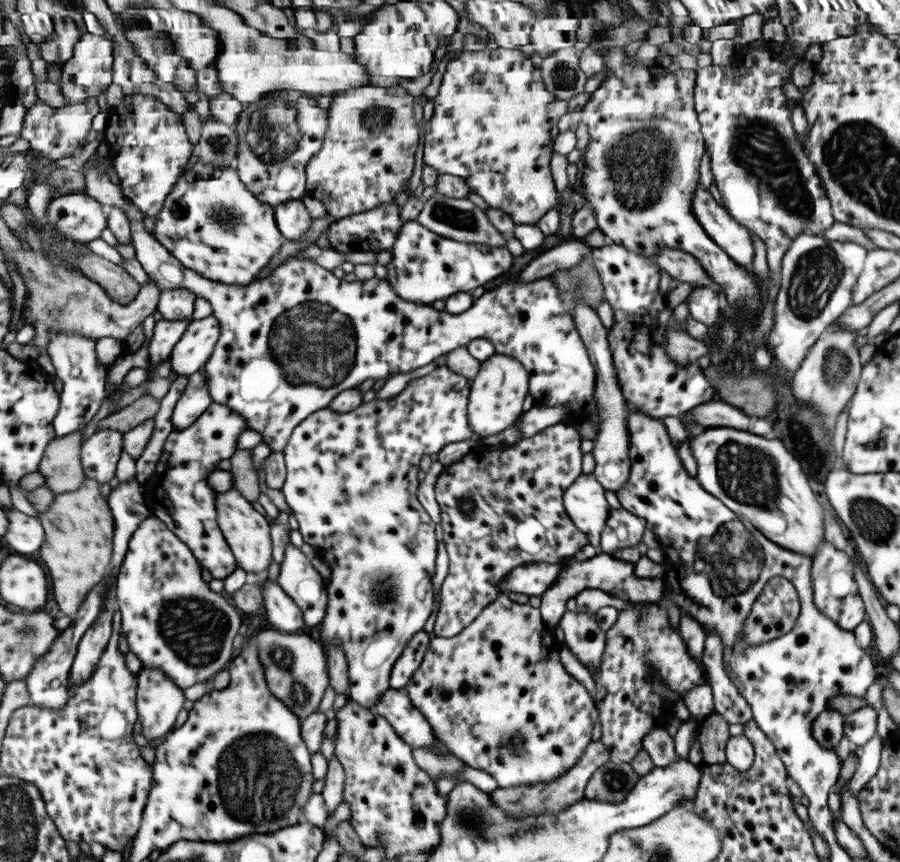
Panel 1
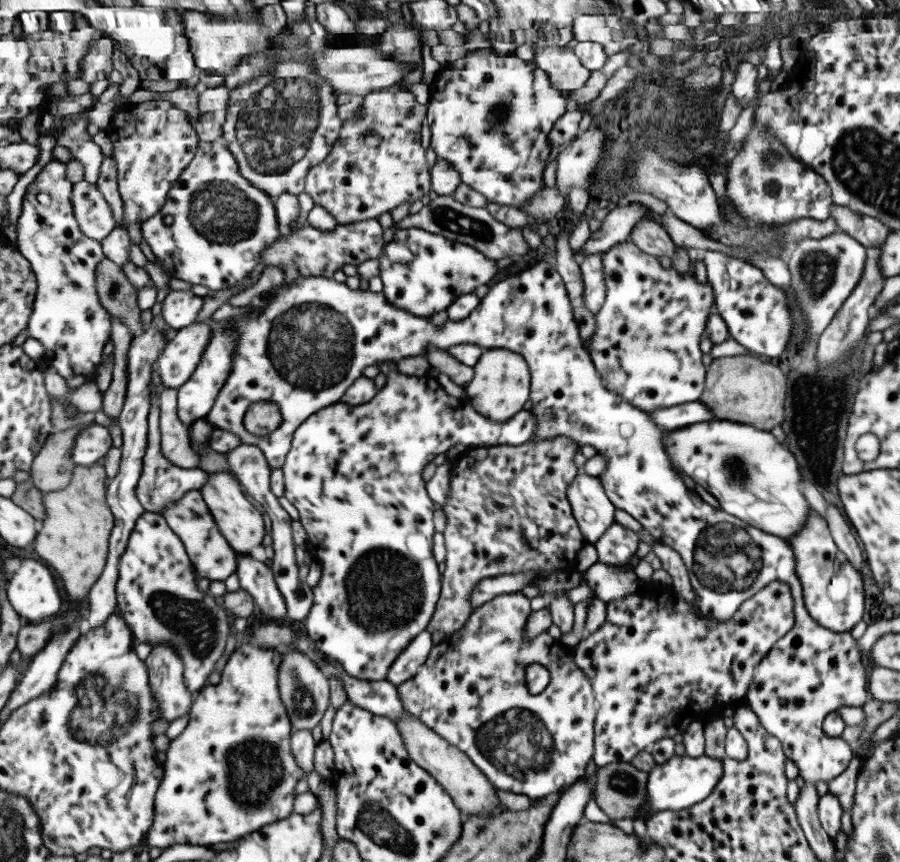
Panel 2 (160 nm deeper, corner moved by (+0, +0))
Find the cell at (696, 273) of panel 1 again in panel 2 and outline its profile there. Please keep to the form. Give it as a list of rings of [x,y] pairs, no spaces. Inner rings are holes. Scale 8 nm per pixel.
[[[639,221],[629,236],[633,245],[655,258],[661,255],[671,258],[676,251],[677,246],[669,239],[666,230],[655,221]]]

